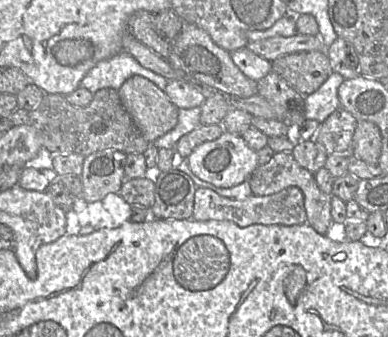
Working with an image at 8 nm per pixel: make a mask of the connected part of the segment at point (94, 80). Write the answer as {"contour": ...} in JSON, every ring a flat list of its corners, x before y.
{"contour":[[121,51,111,58,98,62,81,80,80,87,95,93,102,88,118,90,134,75,141,75,165,91,168,80,162,75,142,66,131,54]]}

